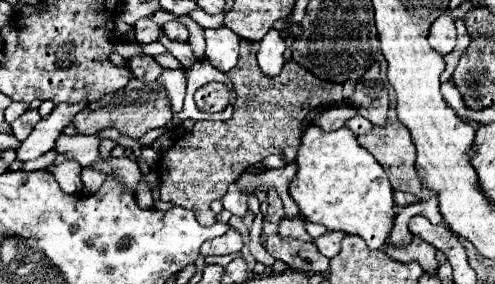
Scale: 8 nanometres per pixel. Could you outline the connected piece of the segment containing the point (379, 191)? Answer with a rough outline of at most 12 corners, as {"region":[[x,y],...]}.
{"region":[[309,126],[289,192],[305,220],[385,246],[397,210],[349,128]]}

